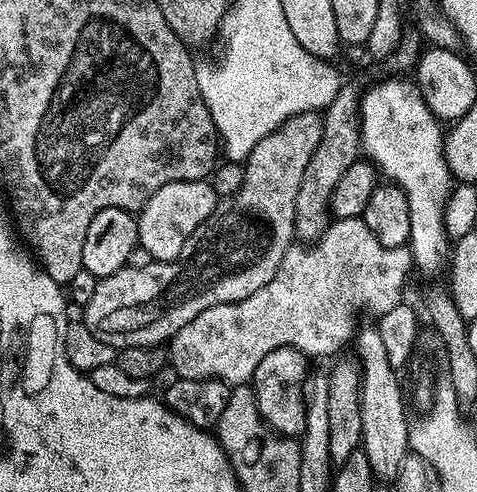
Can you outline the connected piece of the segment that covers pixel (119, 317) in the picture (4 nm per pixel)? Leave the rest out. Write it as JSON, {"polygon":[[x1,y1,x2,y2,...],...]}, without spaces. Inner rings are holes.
{"polygon":[[304,112,293,116,286,124,275,129,251,150,243,167,243,186,235,194,224,197,213,211,207,224,201,224,191,234,188,251,180,260,154,262,146,267,124,267,115,274,98,279,91,302,83,305,83,322,95,338,102,339,115,349,143,346,152,348,172,340,174,334,191,318,203,314,216,304,239,302,251,298,255,290,263,290,279,270,289,247,295,243,295,206,299,198,299,186,303,174,321,141,323,120,317,112]]}

